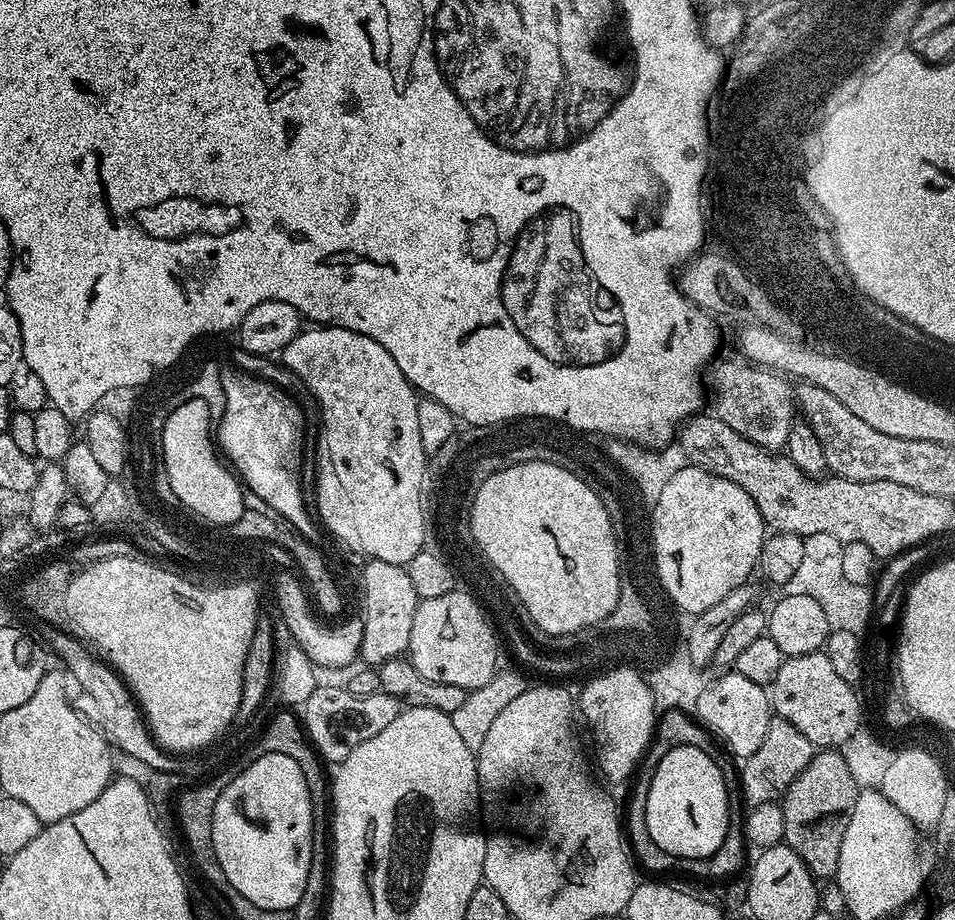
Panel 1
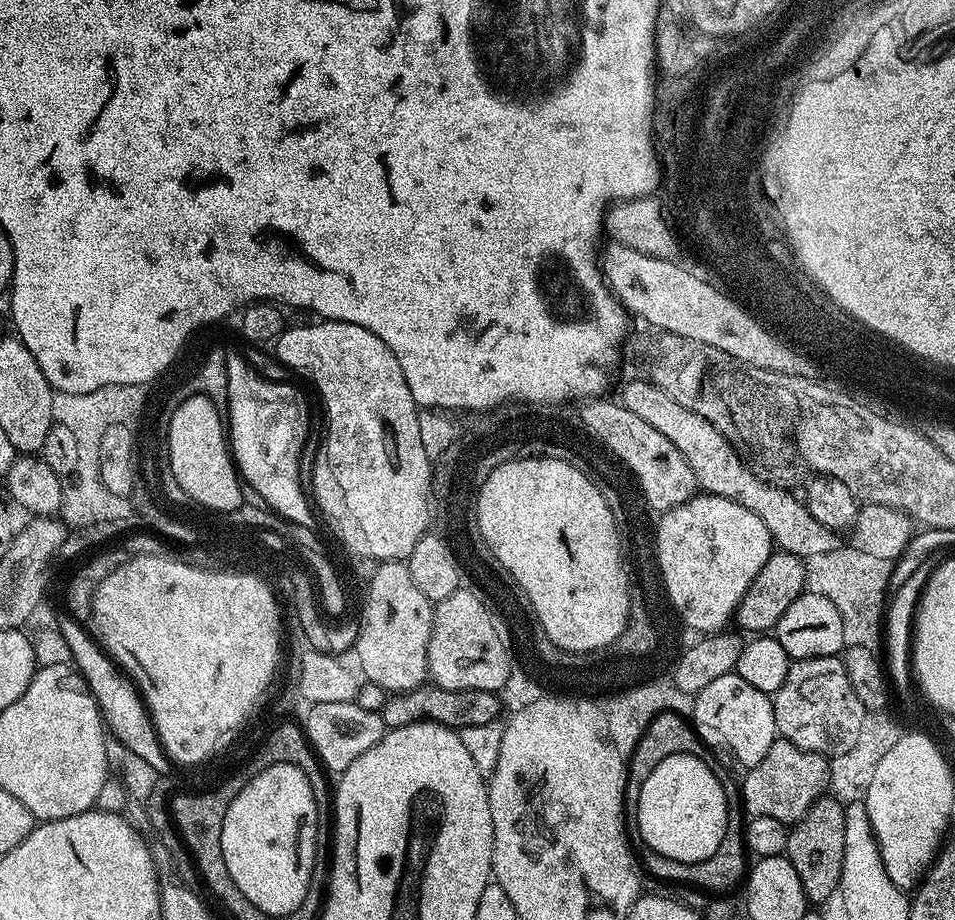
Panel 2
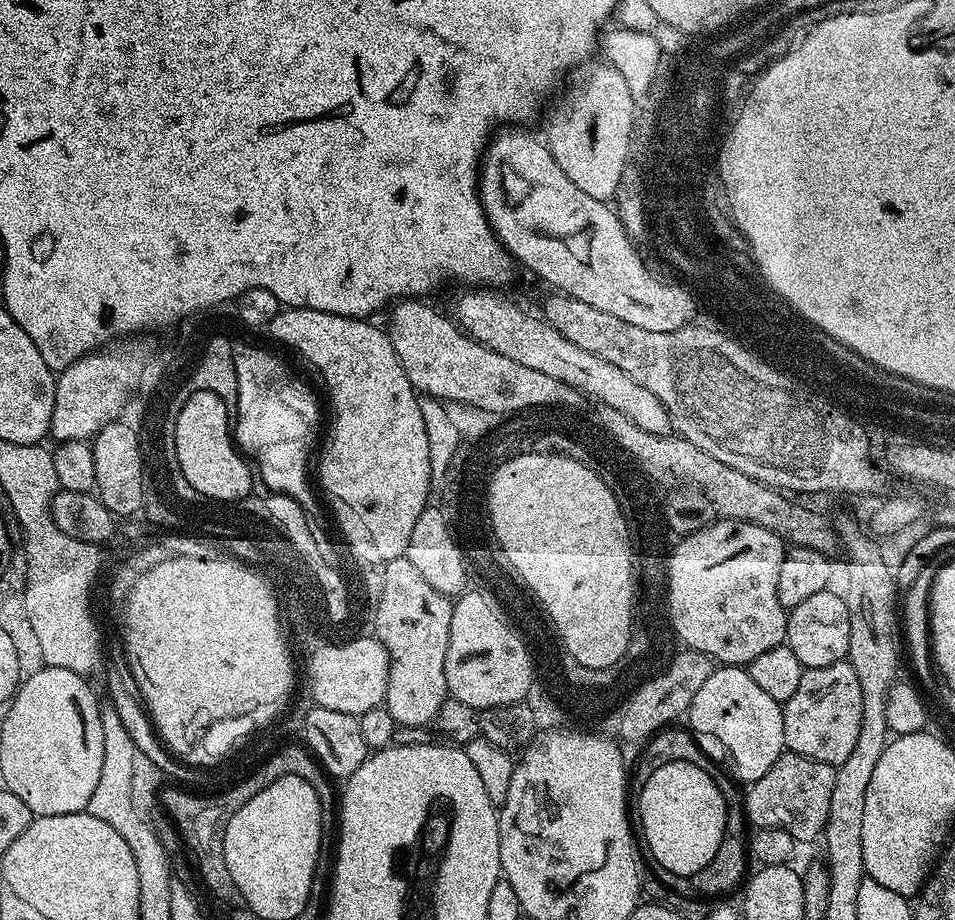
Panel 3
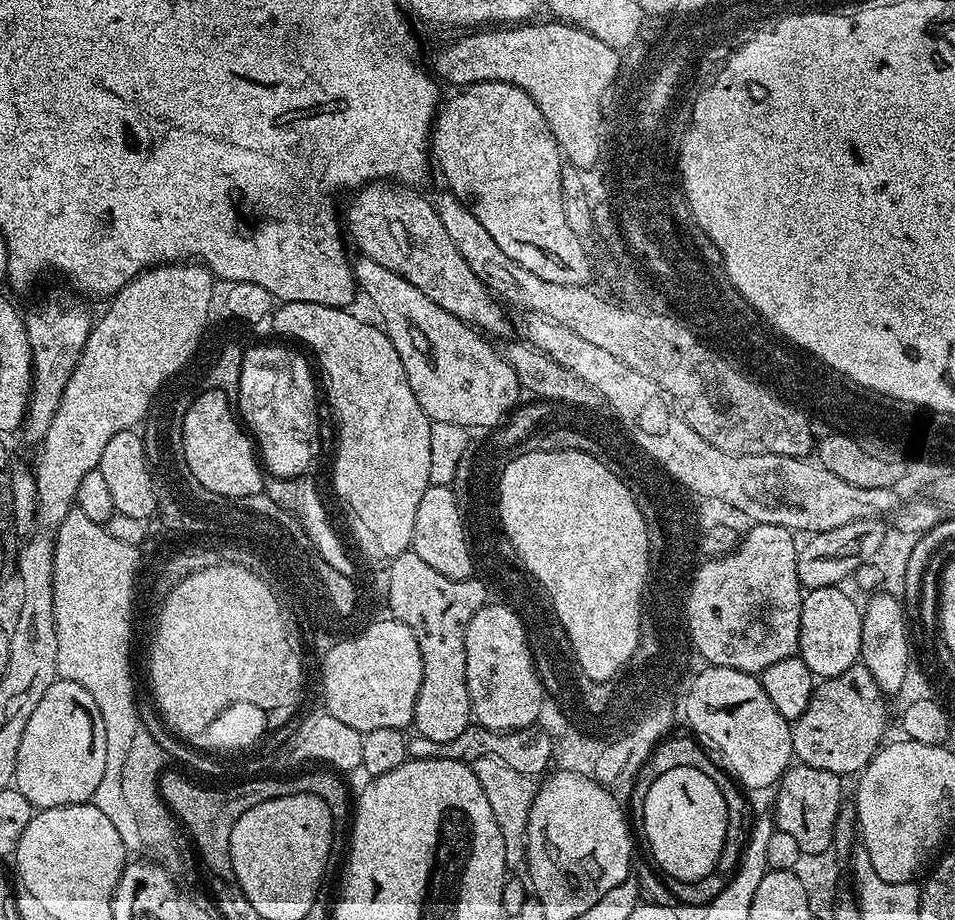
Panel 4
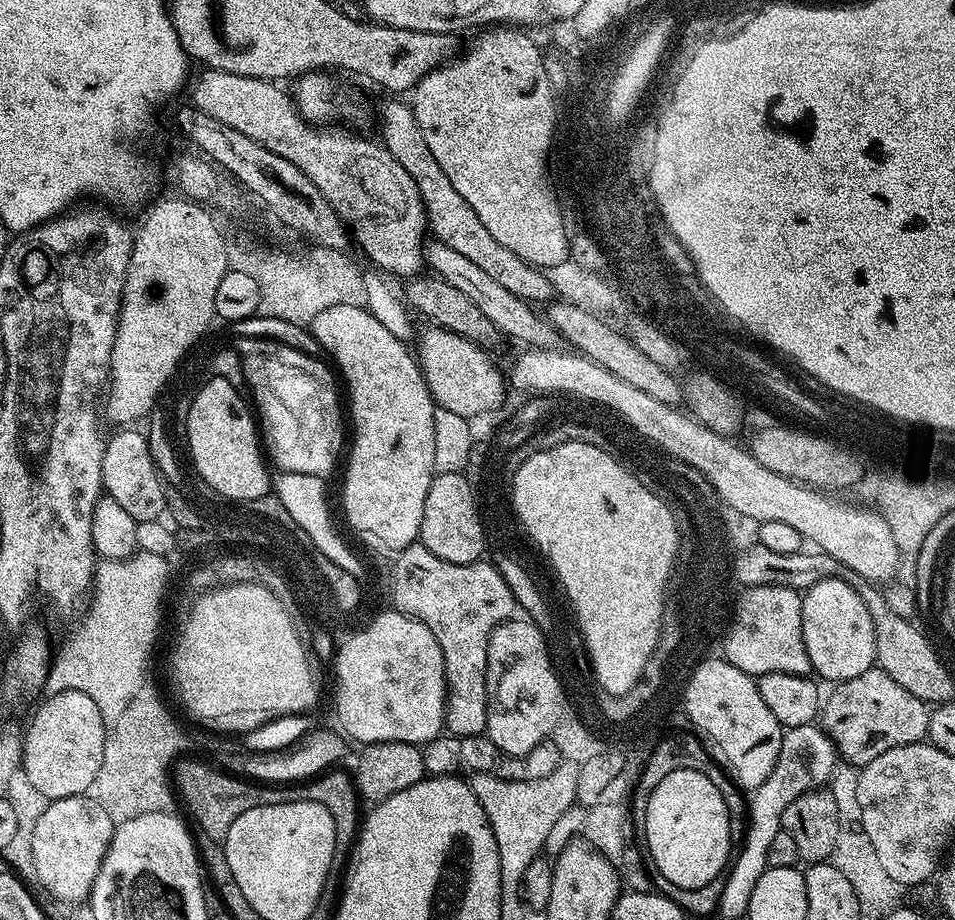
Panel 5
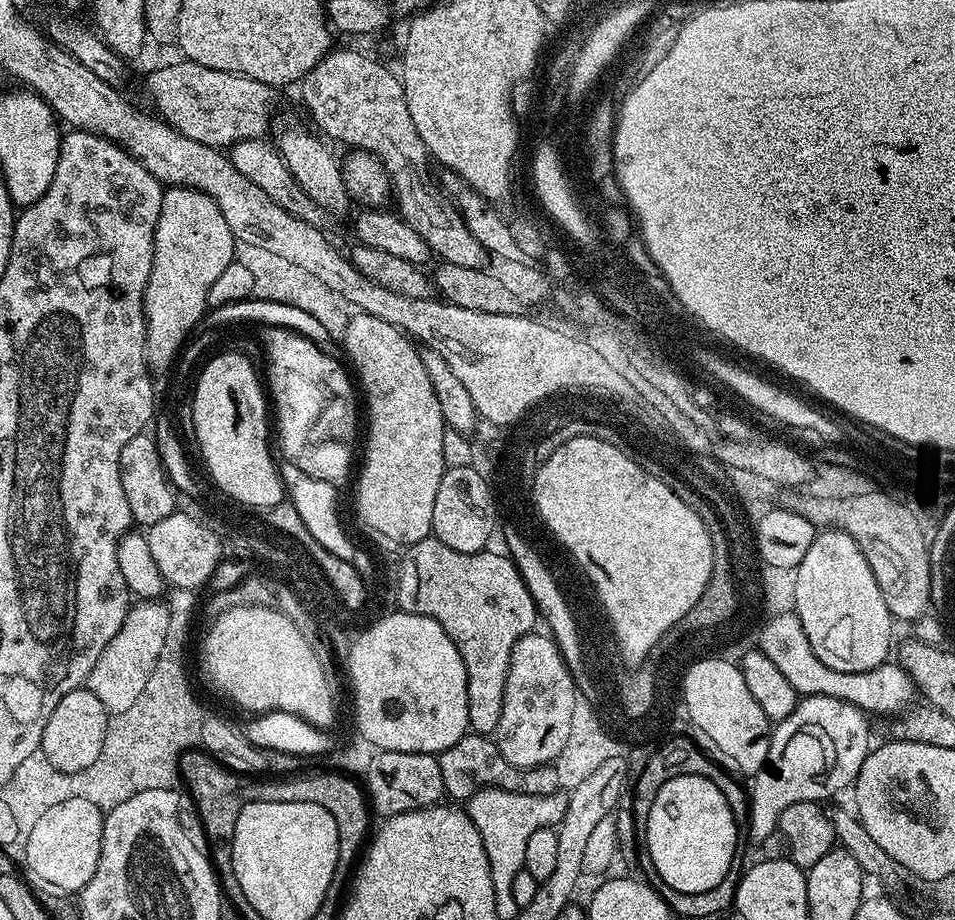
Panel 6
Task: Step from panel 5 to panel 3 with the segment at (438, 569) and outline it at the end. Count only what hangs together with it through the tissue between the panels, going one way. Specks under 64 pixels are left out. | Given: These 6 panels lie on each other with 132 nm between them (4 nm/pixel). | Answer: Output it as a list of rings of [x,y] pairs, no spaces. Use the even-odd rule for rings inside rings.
[[[407,555],[387,561],[387,575],[383,575],[385,592],[380,605],[380,634],[388,651],[388,689],[384,704],[390,710],[390,718],[401,728],[419,730],[423,724],[431,725],[440,713],[440,707],[449,699],[446,686],[446,646],[450,642],[450,614],[453,601],[438,594],[418,569],[408,561]]]

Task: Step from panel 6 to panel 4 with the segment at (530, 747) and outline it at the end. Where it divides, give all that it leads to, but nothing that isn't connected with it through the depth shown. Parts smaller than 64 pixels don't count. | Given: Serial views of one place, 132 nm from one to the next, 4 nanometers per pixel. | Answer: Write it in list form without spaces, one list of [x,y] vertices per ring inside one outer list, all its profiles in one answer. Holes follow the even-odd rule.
[[[485,603],[466,626],[466,686],[475,723],[495,732],[525,724],[539,707],[539,685],[532,675],[532,652],[519,611],[504,604]]]

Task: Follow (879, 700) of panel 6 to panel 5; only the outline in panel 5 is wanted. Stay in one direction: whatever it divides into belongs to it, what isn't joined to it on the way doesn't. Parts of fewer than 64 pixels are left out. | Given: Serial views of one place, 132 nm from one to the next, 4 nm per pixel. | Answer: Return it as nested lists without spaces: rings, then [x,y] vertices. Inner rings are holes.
[[[745,587],[740,593],[737,600],[735,597],[730,623],[722,636],[723,659],[753,678],[771,672],[809,675],[812,663],[802,638],[801,593],[779,587]]]

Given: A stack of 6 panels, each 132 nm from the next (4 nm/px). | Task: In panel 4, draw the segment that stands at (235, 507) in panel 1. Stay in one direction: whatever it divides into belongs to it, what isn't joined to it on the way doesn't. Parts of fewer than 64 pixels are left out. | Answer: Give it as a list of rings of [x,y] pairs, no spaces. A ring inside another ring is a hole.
[[[207,390],[191,398],[182,422],[182,442],[184,443],[185,462],[190,473],[214,494],[223,492],[259,493],[264,488],[261,461],[258,459],[254,441],[242,427],[233,401],[218,390]],[[241,428],[241,429],[240,429]],[[261,472],[261,473],[260,473]],[[264,475],[264,476],[263,476]]]

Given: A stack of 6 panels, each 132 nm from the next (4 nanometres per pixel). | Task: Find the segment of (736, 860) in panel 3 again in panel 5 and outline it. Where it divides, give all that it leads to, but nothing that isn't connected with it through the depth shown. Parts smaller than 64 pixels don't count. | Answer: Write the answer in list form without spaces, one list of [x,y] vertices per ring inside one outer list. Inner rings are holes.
[[[668,734],[656,741],[655,748],[653,748],[648,760],[645,762],[644,768],[641,769],[639,779],[636,781],[634,789],[630,792],[630,801],[632,800],[632,832],[630,828],[631,839],[639,842],[642,838],[642,834],[644,833],[644,807],[645,803],[648,801],[650,793],[654,790],[654,786],[658,786],[658,782],[662,782],[662,778],[666,778],[666,774],[674,774],[674,770],[693,768],[699,772],[704,772],[706,778],[710,778],[710,782],[714,782],[714,786],[718,786],[718,794],[722,794],[726,806],[731,808],[733,840],[735,840],[734,846],[741,848],[744,844],[744,835],[748,832],[749,801],[746,799],[745,793],[741,791],[736,781],[732,779],[731,775],[729,775],[723,767],[720,769],[719,766],[712,761],[713,753],[711,751],[708,753],[707,750],[704,749],[705,741],[701,739],[699,735],[680,735],[684,734]]]

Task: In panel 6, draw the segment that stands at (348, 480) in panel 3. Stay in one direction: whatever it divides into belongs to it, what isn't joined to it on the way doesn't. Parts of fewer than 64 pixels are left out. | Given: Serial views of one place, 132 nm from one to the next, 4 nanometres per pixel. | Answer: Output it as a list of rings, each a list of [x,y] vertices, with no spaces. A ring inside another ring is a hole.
[[[356,314],[351,317],[342,337],[342,348],[348,351],[348,356],[352,359],[352,364],[356,367],[354,371],[355,379],[362,389],[362,400],[368,403],[368,441],[364,448],[364,465],[359,465],[360,481],[356,484],[356,508],[360,511],[360,516],[377,532],[380,536],[385,536],[392,544],[407,546],[414,542],[422,542],[432,535],[432,515],[434,514],[434,498],[438,494],[438,482],[442,482],[444,473],[444,459],[442,458],[442,438],[446,431],[446,425],[442,418],[442,410],[438,406],[438,394],[434,394],[434,386],[430,384],[430,374],[426,374],[426,366],[422,366],[420,357],[421,349],[400,329],[390,322],[382,322],[382,318],[374,318],[363,314]]]

